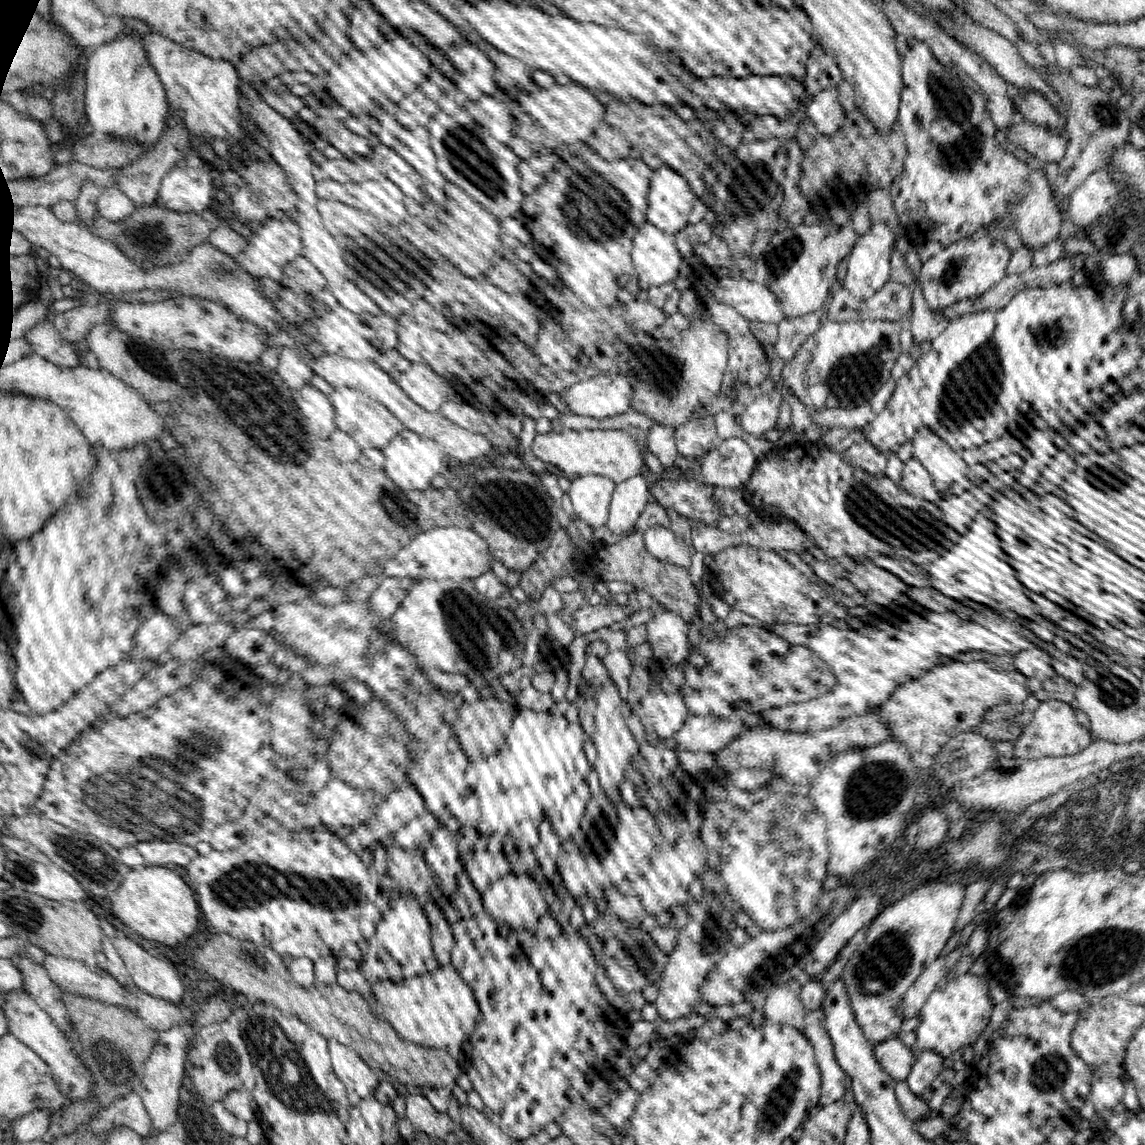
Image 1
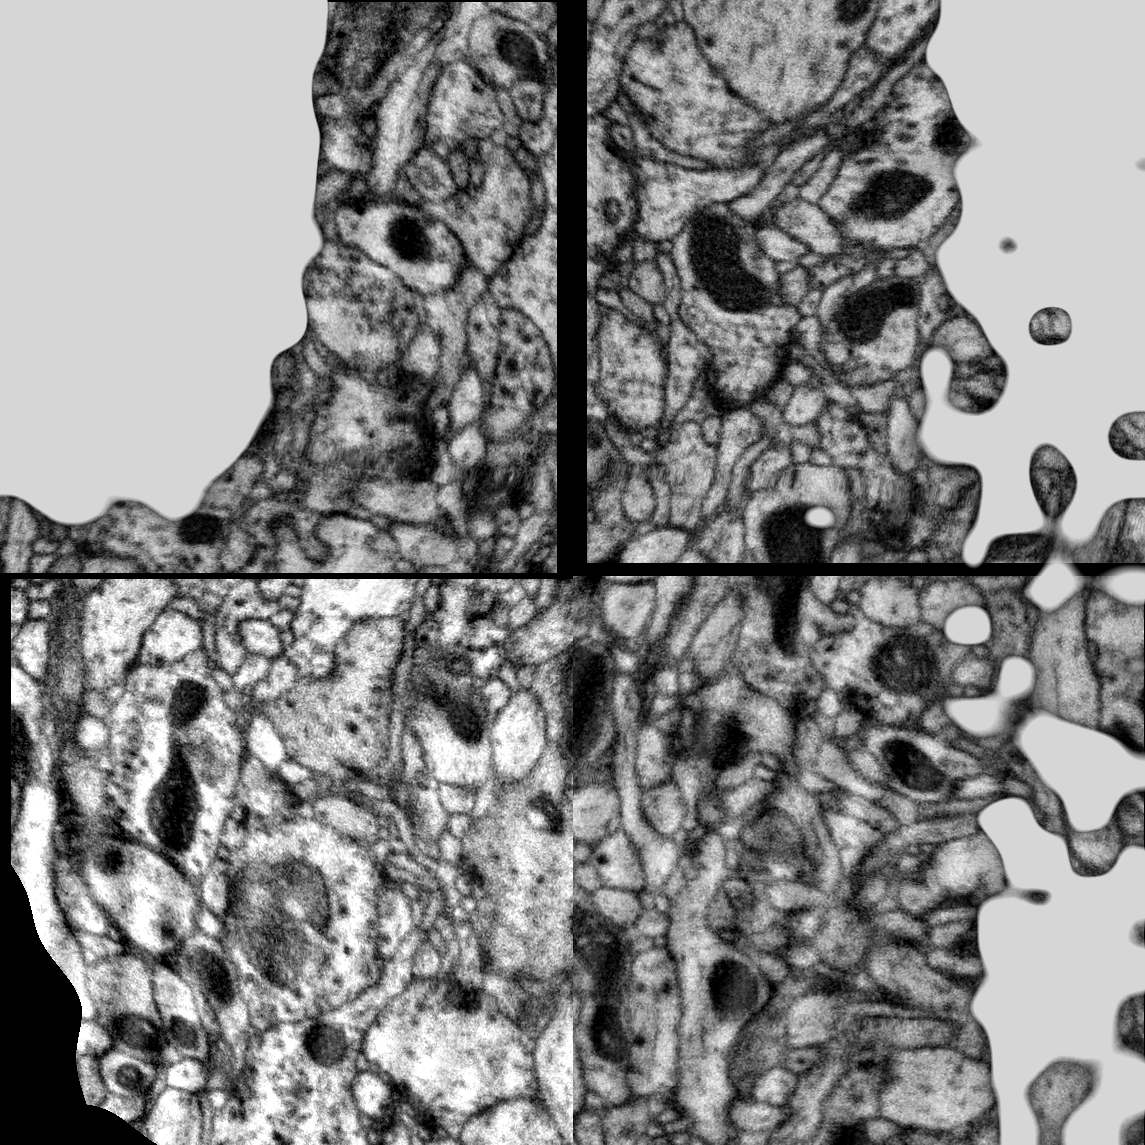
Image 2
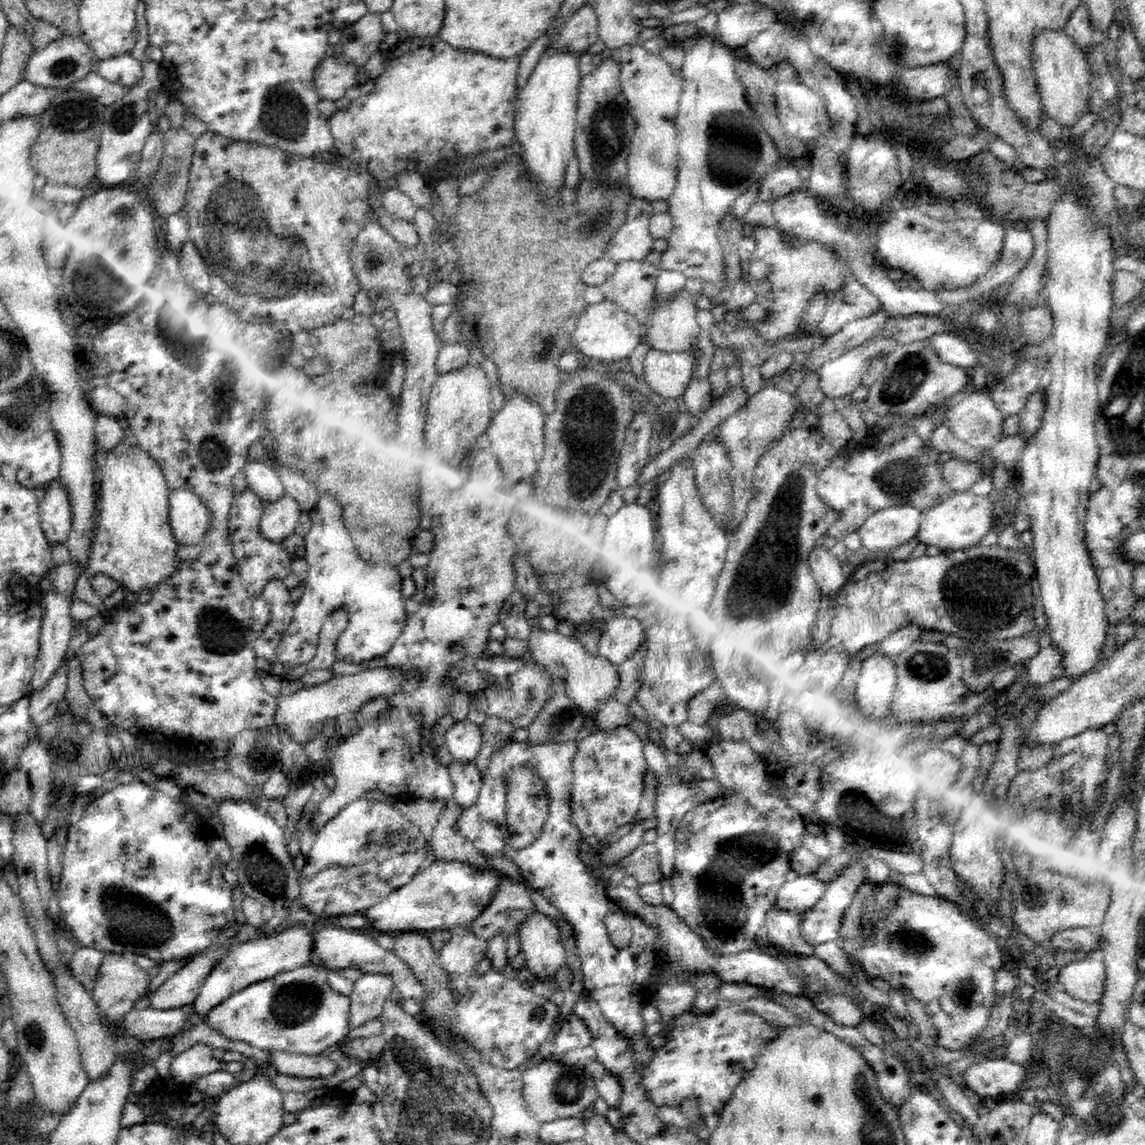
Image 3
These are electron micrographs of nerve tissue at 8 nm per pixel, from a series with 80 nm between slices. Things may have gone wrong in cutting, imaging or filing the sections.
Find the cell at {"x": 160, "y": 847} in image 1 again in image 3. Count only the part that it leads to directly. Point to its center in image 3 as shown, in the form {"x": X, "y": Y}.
{"x": 196, "y": 274}

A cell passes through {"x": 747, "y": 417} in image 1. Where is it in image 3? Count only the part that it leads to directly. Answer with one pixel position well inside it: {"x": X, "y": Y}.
{"x": 795, "y": 738}

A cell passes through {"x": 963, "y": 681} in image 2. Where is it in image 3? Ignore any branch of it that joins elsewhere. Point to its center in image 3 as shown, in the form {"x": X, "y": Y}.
{"x": 959, "y": 475}

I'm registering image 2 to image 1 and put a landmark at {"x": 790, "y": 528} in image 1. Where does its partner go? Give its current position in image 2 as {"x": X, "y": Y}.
{"x": 696, "y": 361}

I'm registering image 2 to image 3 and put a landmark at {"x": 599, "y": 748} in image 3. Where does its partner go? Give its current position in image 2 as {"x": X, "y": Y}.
{"x": 623, "y": 402}

